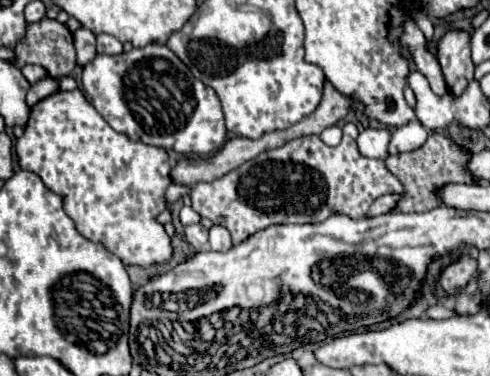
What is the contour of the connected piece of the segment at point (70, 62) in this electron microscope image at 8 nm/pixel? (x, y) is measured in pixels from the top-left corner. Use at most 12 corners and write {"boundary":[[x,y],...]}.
{"boundary":[[42,18],[16,44],[16,66],[62,78],[76,68],[70,30]]}

